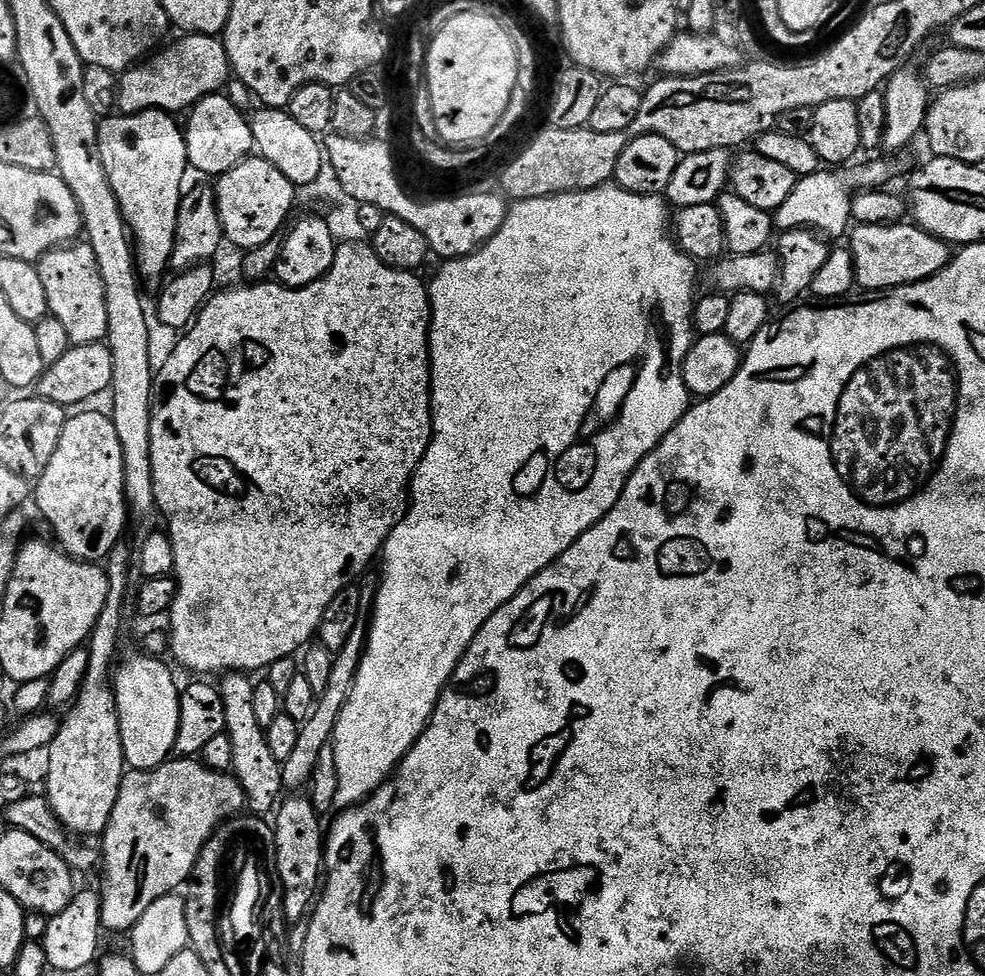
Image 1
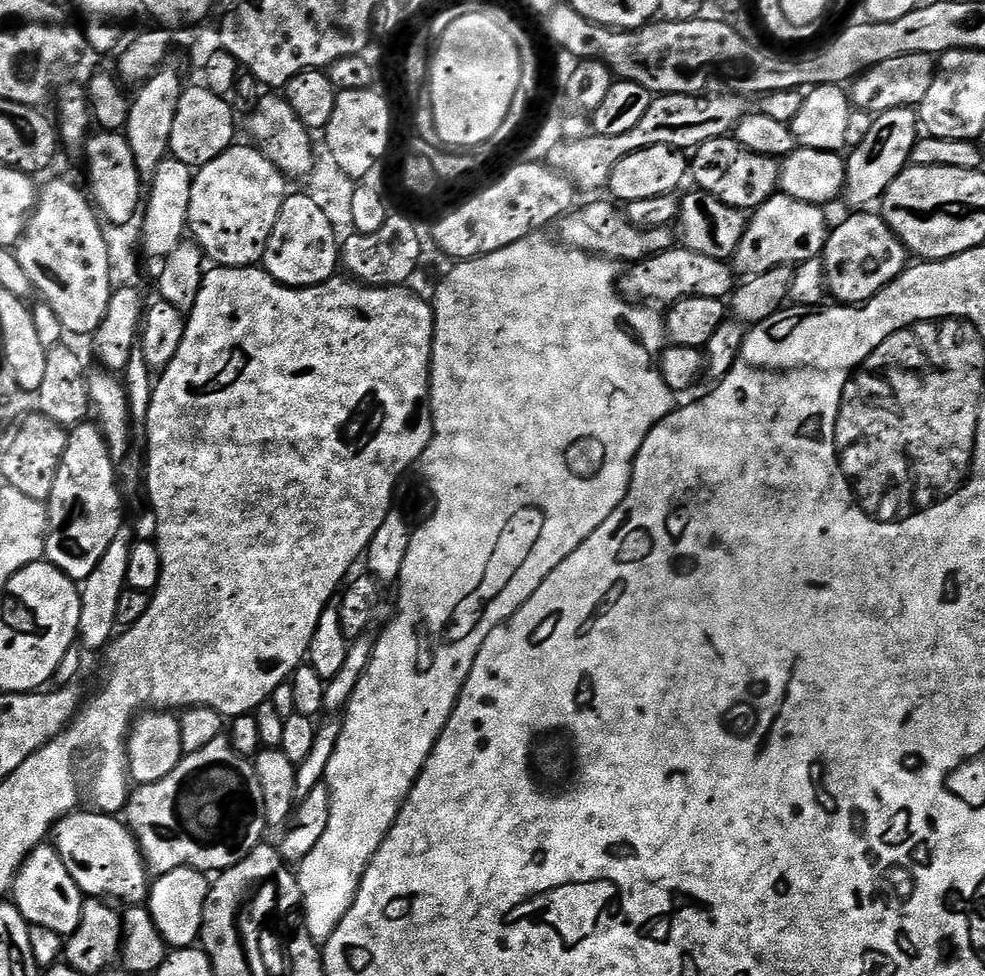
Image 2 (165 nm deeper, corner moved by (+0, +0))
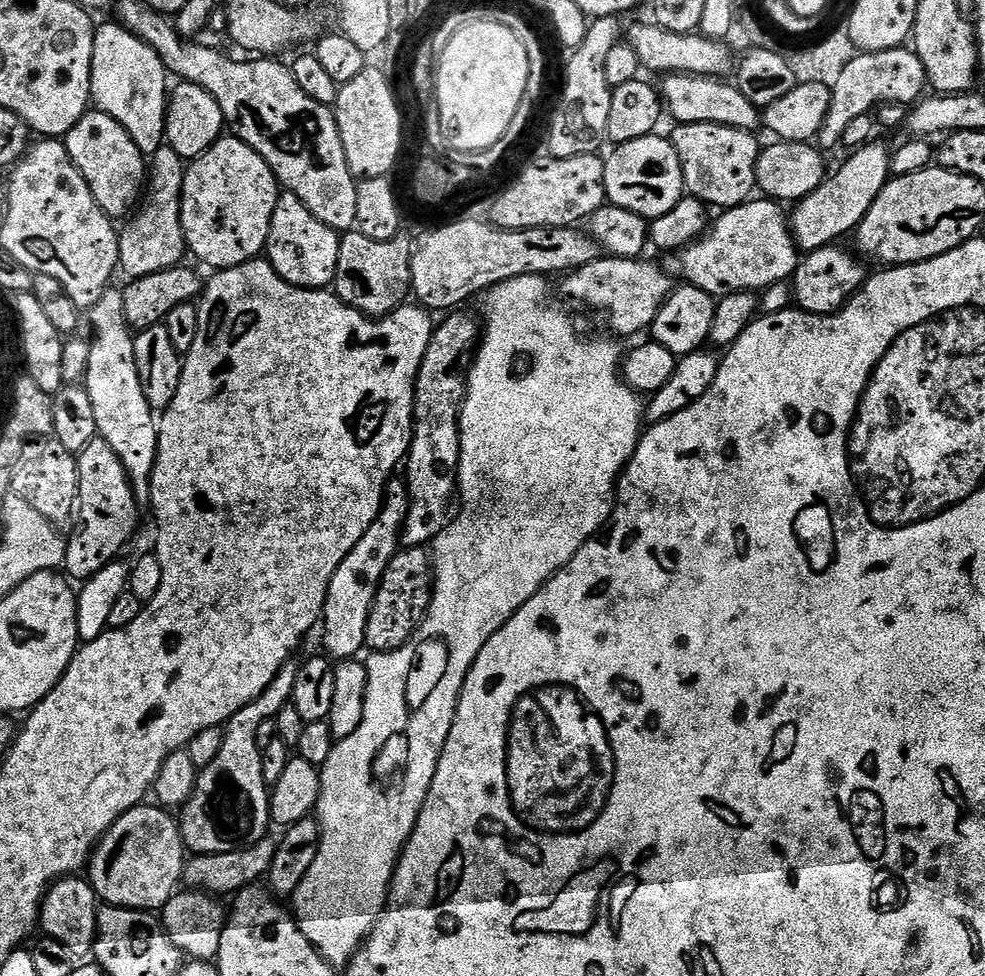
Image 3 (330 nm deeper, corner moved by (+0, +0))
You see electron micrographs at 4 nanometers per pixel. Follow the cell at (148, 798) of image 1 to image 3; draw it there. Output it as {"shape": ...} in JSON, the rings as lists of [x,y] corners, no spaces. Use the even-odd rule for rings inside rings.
{"shape":[[[295,663],[282,666],[282,670],[266,686],[266,690],[254,702],[250,702],[238,714],[230,717],[224,728],[224,745],[218,750],[218,758],[210,762],[210,766],[199,769],[196,778],[196,788],[192,791],[192,797],[184,803],[178,812],[178,823],[180,826],[180,837],[184,839],[184,847],[189,853],[199,855],[230,854],[231,851],[242,851],[244,848],[254,847],[269,835],[272,824],[272,802],[270,799],[270,785],[266,778],[262,778],[262,758],[264,753],[260,752],[258,746],[258,726],[267,720],[275,720],[276,715],[292,699],[294,682],[296,681]]]}

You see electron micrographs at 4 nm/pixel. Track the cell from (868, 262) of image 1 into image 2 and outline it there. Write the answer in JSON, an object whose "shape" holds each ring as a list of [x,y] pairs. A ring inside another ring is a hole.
{"shape":[[[856,210],[848,216],[840,225],[833,227],[828,233],[828,241],[822,253],[824,269],[826,270],[826,282],[828,283],[828,296],[840,306],[859,306],[874,298],[890,282],[898,279],[904,269],[909,267],[910,253],[904,244],[890,230],[890,226],[883,215],[872,213],[872,210]]]}

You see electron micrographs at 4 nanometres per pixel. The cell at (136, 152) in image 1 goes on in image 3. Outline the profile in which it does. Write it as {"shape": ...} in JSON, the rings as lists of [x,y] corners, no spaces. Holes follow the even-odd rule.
{"shape":[[[111,23],[96,28],[91,103],[120,123],[140,149],[163,148],[168,123],[170,73],[150,45],[120,27],[119,23]]]}

